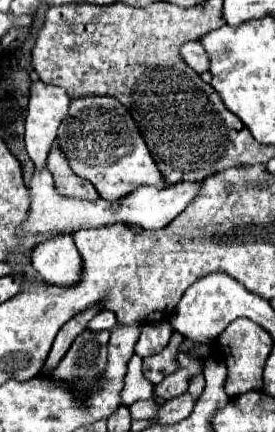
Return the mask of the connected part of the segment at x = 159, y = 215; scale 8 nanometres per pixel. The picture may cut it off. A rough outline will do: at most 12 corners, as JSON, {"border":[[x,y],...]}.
{"border":[[48,167],[30,181],[26,233],[136,223],[162,229],[202,181],[140,187],[108,203],[60,197]]}

